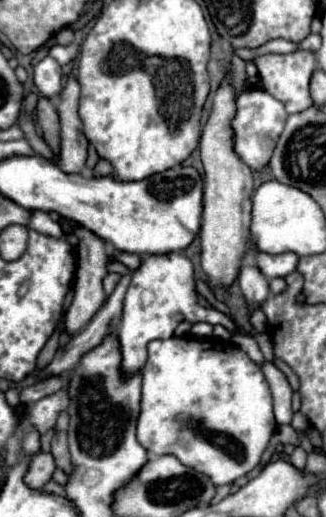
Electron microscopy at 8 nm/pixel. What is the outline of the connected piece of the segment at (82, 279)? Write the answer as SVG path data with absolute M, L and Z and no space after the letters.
M76 227L74 229L74 235L78 237L78 255L76 255L76 277L74 277L74 299L72 299L72 305L66 313L66 331L68 333L78 333L90 319L92 315L104 305L106 301L106 295L104 295L104 289L102 289L102 279L108 275L108 255L104 251L104 241L94 235L92 231L88 231L86 227Z

